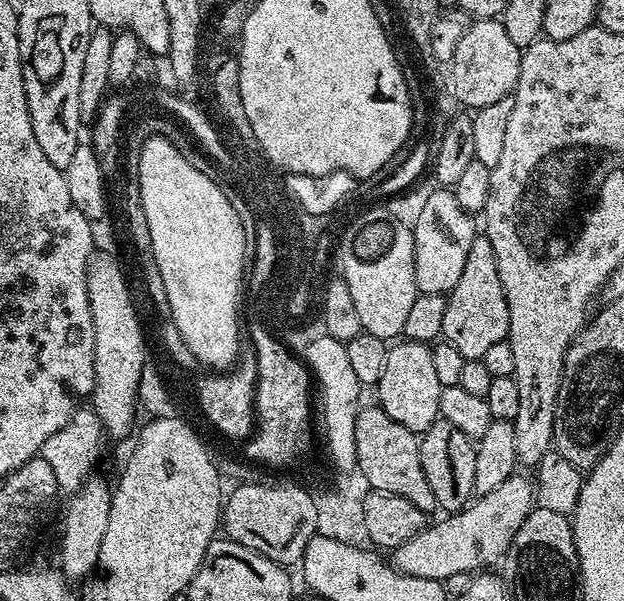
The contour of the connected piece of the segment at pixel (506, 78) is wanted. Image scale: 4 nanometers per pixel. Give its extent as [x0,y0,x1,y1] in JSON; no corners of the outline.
[450,18,521,111]

